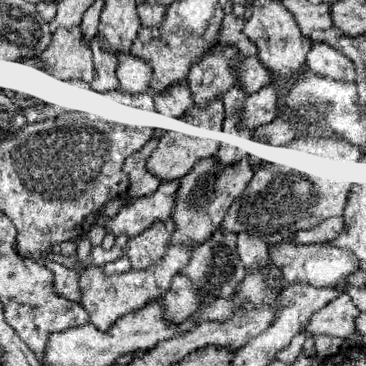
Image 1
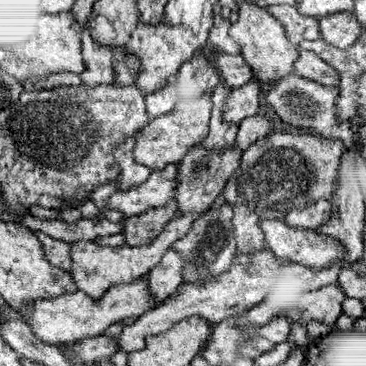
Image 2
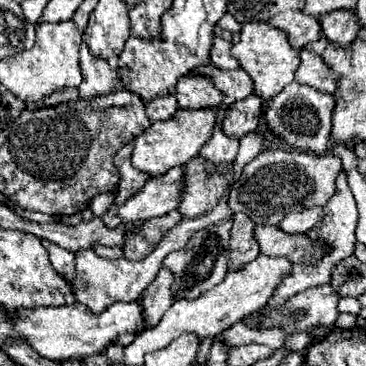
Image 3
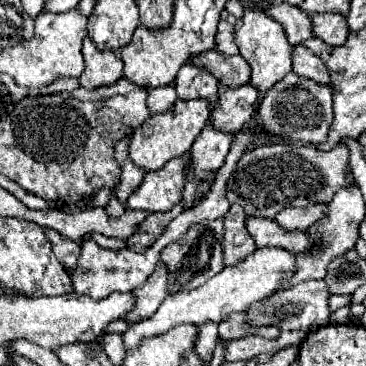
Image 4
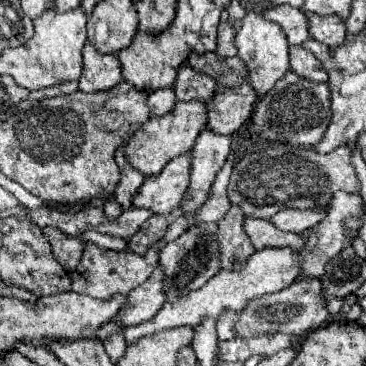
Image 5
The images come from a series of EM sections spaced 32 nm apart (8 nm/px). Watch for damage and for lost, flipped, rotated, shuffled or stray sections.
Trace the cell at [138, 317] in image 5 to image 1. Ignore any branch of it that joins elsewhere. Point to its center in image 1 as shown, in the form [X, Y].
[177, 307]

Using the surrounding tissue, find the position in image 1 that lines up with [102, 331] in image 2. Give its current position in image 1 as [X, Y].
[110, 364]

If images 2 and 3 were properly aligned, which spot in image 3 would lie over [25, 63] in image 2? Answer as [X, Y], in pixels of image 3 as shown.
[27, 77]

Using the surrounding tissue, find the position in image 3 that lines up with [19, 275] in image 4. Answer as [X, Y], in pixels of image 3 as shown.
[18, 285]

